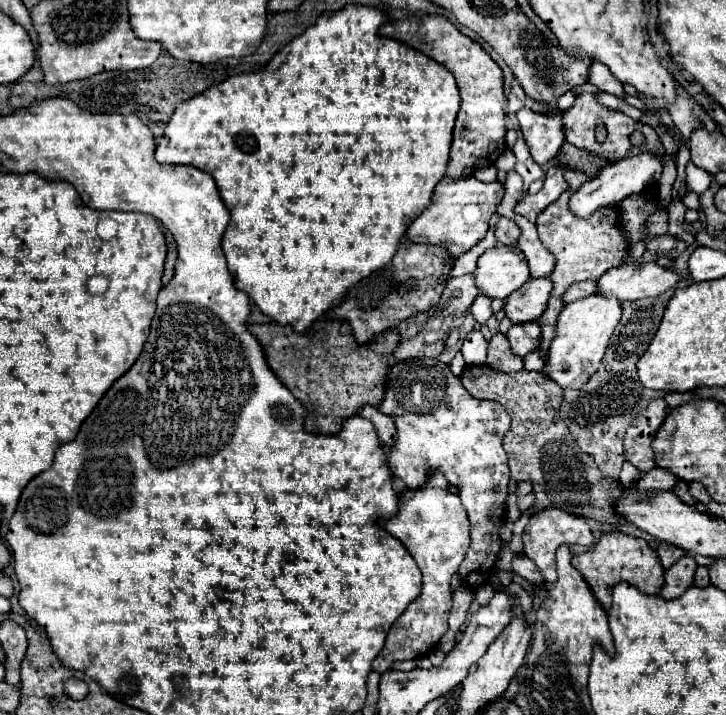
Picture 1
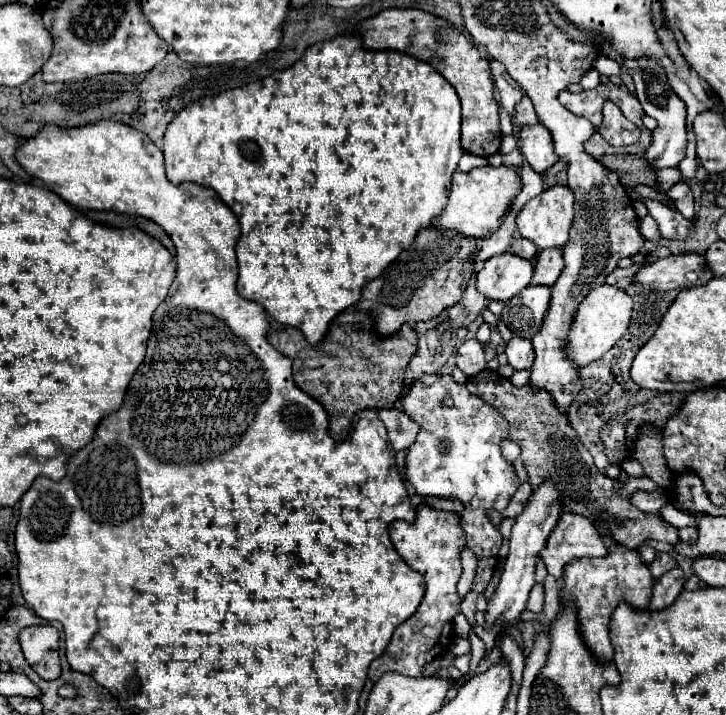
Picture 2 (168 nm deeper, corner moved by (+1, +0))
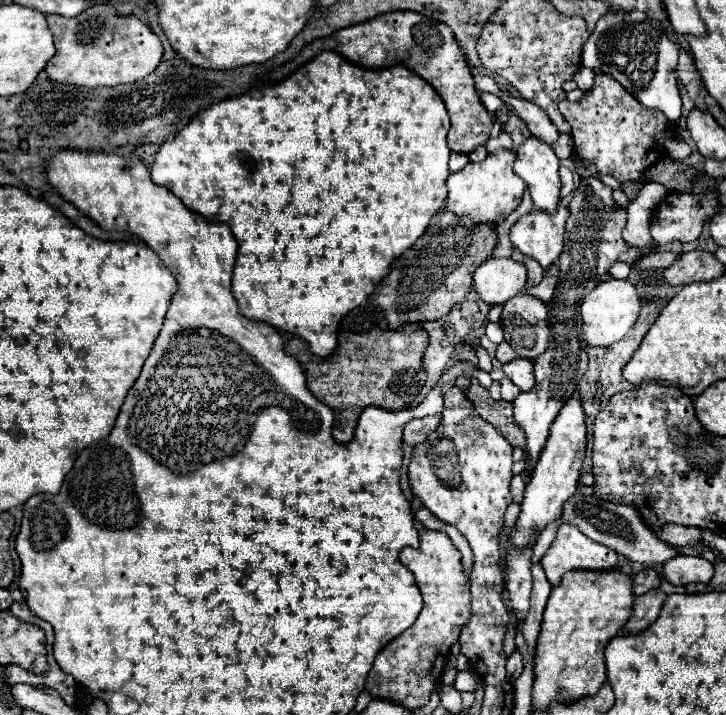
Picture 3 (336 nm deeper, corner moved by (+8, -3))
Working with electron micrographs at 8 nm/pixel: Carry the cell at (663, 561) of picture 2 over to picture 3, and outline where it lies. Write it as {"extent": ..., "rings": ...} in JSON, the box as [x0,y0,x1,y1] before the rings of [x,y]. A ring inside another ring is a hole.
{"extent":[632,569,660,595],"rings":[[[644,569],[644,571],[636,573],[636,577],[632,581],[634,595],[644,595],[644,593],[658,589],[658,587],[660,587],[660,577],[656,575],[654,569]]]}

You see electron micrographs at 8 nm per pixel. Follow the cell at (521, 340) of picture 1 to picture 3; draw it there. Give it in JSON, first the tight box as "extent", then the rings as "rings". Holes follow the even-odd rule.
{"extent":[504,359,536,391],"rings":[[[516,359],[516,361],[506,363],[504,373],[506,377],[512,379],[514,385],[520,387],[520,391],[532,391],[532,387],[536,385],[532,363],[528,359]]]}

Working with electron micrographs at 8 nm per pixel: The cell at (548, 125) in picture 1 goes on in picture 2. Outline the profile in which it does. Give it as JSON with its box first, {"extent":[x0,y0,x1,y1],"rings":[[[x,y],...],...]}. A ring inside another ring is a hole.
{"extent":[519,124,559,174],"rings":[[[543,124],[521,126],[519,138],[521,138],[521,152],[535,172],[543,174],[549,166],[553,166],[559,160],[559,156],[553,150],[553,138],[549,130],[543,128]]]}

